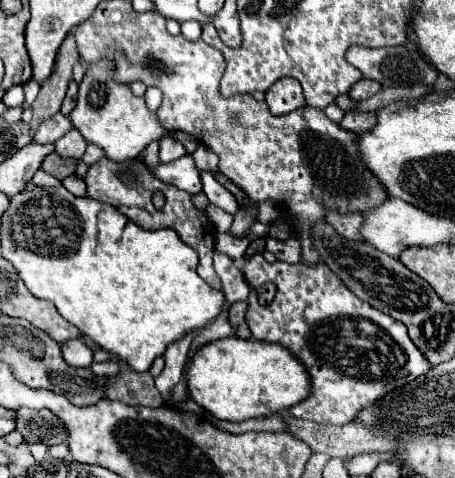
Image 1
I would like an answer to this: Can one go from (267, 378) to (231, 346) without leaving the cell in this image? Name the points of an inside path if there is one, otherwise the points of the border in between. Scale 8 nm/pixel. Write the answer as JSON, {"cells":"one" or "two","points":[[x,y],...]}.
{"cells":"one","points":[[271,376]]}

